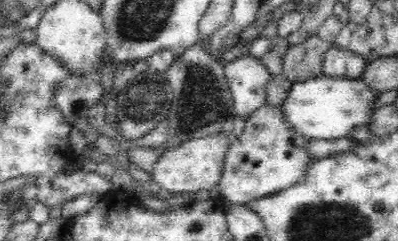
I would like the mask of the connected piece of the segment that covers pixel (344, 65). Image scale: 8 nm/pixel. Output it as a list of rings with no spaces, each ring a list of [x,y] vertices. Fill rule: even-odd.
[[[330,47],[322,55],[320,74],[355,79],[365,66],[366,63],[357,54]]]

